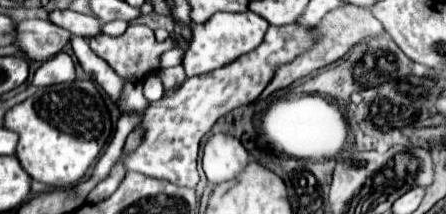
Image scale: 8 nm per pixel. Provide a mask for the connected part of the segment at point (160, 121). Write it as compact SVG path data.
M295 23L283 27L269 27L257 49L241 55L237 61L221 69L187 79L175 95L155 103L145 103L145 97L141 93L141 81L125 81L123 97L119 103L121 111L143 111L143 107L147 107L141 119L141 125L145 127L145 137L141 147L127 157L127 171L139 171L157 179L165 179L179 187L195 187L199 183L197 153L201 137L213 127L219 117L255 101L265 85L271 81L273 69L277 65L289 63L293 61L293 57L309 49L309 45L313 43L311 31L313 27L303 27Z

